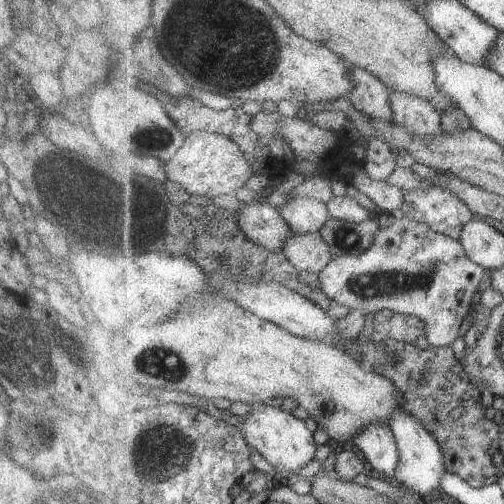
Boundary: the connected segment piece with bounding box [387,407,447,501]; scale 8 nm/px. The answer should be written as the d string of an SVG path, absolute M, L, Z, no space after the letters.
M398 407L387 422L396 437L400 459L393 481L407 491L419 492L424 501L441 494L440 481L447 470L442 446L434 438L434 434L421 420L407 413L402 407Z

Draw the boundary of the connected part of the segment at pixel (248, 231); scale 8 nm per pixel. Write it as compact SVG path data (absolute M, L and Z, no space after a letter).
M261 194L237 212L241 214L239 226L247 239L273 253L283 252L284 243L292 237L293 230L285 218L264 201Z

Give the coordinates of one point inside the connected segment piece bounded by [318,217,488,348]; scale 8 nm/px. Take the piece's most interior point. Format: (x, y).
(410, 269)

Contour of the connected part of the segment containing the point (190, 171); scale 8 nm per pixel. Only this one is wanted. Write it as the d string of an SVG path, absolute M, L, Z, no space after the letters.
M194 131L187 136L173 159L165 164L168 180L179 183L190 195L209 198L234 195L237 188L258 187L259 184L242 149L229 137L220 133Z

